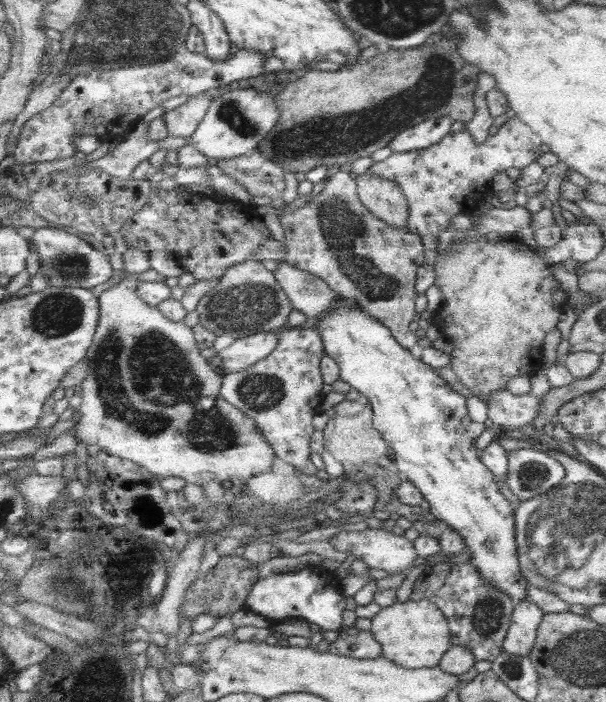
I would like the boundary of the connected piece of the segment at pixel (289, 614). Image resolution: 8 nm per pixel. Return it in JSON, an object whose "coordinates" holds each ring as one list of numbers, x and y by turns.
{"coordinates":[[313,568,303,569,299,572,273,572,259,579,247,598,249,609,271,620,285,620,301,618,319,626,323,631,341,632,343,626,343,612,347,608,346,597,341,589,341,580,333,573]]}

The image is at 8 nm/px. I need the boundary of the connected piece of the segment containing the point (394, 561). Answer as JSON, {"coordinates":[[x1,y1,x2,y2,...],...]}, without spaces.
{"coordinates":[[367,528,363,531,341,530,329,537,328,542,339,552,352,554,357,559,363,560,371,568,378,568,387,572,405,571,419,557,417,550,415,550,414,541,408,540,404,535,397,536,389,528]]}

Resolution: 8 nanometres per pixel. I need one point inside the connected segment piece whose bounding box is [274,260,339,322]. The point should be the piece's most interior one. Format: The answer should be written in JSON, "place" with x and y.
{"place":[311,295]}

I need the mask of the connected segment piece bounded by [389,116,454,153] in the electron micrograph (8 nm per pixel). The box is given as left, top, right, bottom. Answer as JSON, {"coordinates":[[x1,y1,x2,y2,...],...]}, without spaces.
{"coordinates":[[449,116,432,119,409,128,390,144,393,153,420,151,441,143,450,133,454,120]]}

